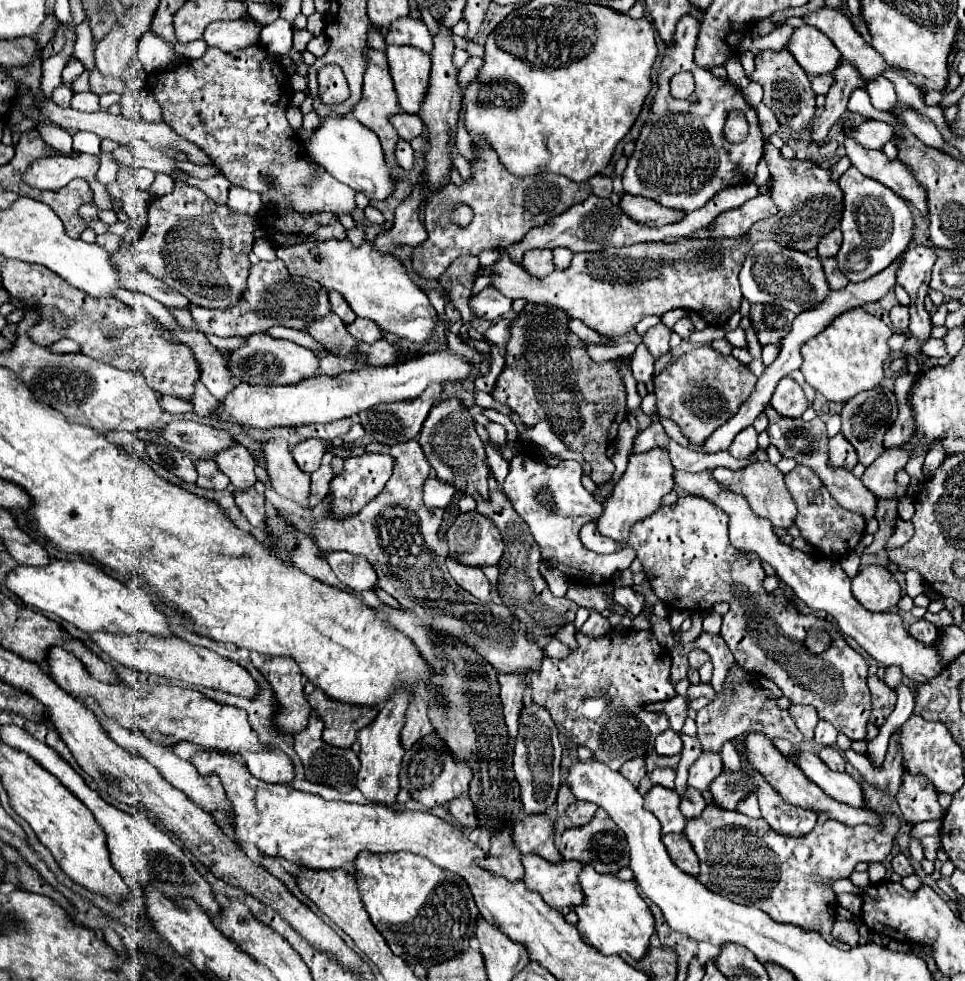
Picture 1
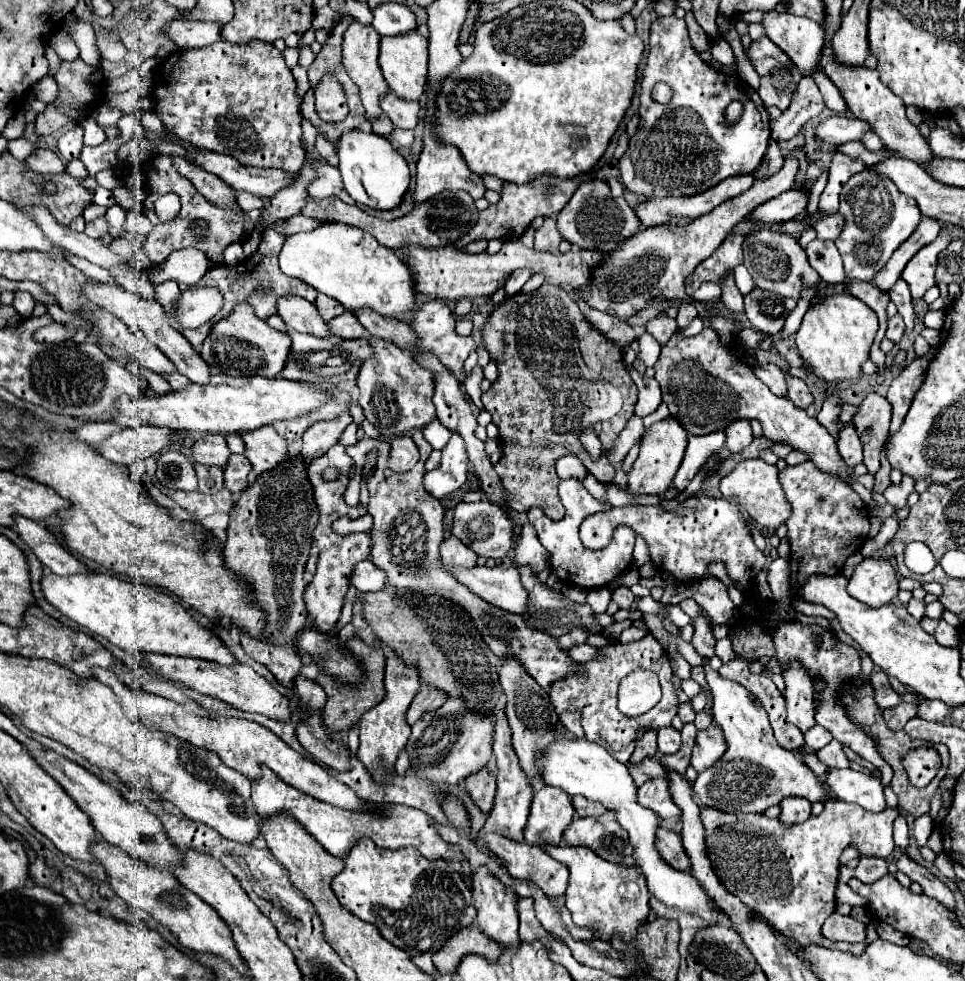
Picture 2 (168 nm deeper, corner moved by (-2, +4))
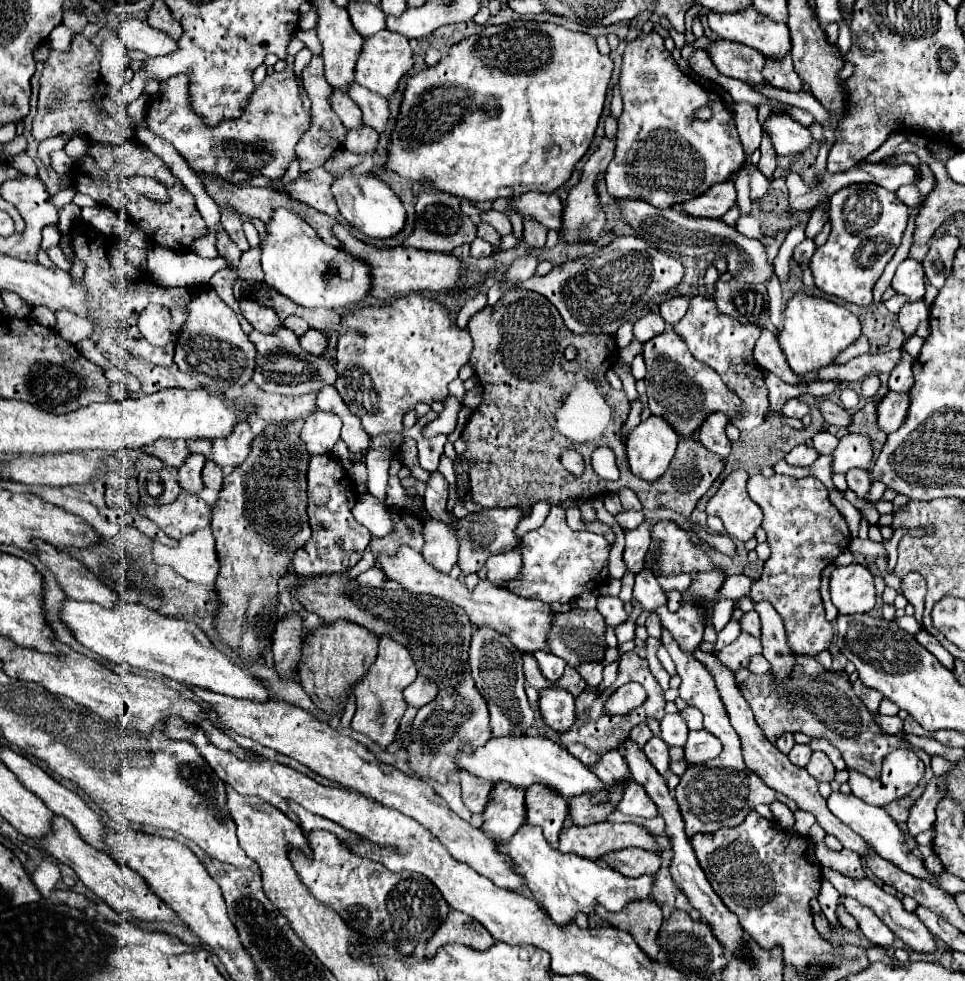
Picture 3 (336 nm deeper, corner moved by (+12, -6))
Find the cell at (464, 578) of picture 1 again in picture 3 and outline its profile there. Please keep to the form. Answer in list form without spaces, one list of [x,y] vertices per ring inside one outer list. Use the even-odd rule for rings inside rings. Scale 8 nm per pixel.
[[[424,519],[422,557],[442,573],[450,573],[458,559],[458,539],[452,525],[440,519]]]

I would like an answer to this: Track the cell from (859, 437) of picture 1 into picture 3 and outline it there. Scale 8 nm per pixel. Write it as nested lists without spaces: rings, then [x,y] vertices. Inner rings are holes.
[[[852,469],[852,471],[846,471],[846,483],[848,483],[848,489],[852,489],[860,499],[864,499],[872,481],[870,481],[868,471]]]

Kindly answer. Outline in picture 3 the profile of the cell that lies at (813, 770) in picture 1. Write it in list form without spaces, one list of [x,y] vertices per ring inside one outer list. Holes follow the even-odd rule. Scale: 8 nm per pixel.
[[[832,793],[828,797],[828,809],[844,823],[848,825],[852,831],[856,831],[860,837],[864,837],[864,841],[884,859],[888,859],[890,863],[894,863],[900,871],[916,877],[916,879],[924,879],[928,881],[930,885],[934,887],[940,887],[938,885],[938,875],[928,871],[924,867],[924,859],[922,857],[914,857],[910,853],[910,849],[906,847],[906,841],[904,841],[904,833],[900,831],[900,827],[896,825],[896,821],[882,809],[882,807],[872,807],[872,805],[866,805],[862,803],[860,799],[856,799],[854,795],[844,795],[844,793]]]

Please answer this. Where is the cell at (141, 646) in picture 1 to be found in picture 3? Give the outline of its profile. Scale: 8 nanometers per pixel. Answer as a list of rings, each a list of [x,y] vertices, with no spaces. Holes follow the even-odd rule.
[[[190,687],[190,689],[194,691],[194,695],[198,699],[212,705],[218,711],[222,723],[226,727],[230,727],[232,731],[236,731],[238,735],[250,737],[264,747],[270,747],[286,757],[296,759],[298,763],[306,765],[314,773],[318,773],[334,783],[340,783],[346,789],[356,789],[358,793],[364,793],[364,795],[372,797],[374,801],[378,801],[386,807],[392,807],[406,817],[412,817],[422,827],[426,827],[432,835],[436,835],[436,839],[440,839],[440,843],[448,849],[448,853],[452,857],[468,863],[476,873],[488,877],[498,887],[512,889],[512,891],[518,891],[524,887],[524,879],[512,871],[510,859],[496,851],[494,839],[488,837],[482,829],[476,829],[470,823],[466,823],[464,819],[460,819],[454,811],[450,811],[446,801],[440,795],[436,795],[426,781],[414,779],[392,765],[384,765],[362,743],[338,733],[328,723],[318,721],[314,715],[310,715],[302,707],[290,705],[286,701],[250,703],[246,699],[214,695],[212,691],[204,691],[198,687]]]

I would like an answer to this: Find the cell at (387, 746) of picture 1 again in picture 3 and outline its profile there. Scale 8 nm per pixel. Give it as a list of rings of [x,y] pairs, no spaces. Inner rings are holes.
[[[386,635],[380,637],[376,661],[370,665],[368,673],[354,687],[356,715],[352,719],[352,729],[368,735],[380,747],[388,747],[392,743],[392,739],[396,739],[396,731],[400,727],[400,719],[402,719],[402,715],[404,715],[404,711],[408,707],[406,701],[404,701],[402,691],[416,677],[418,677],[418,671],[416,671],[416,665],[412,663],[410,651],[404,645],[388,639]],[[378,711],[382,713],[382,717],[378,717]]]

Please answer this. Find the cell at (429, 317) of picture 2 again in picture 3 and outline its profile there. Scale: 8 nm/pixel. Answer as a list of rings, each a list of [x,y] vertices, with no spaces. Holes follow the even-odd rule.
[[[418,293],[402,295],[392,303],[362,307],[356,311],[348,311],[342,315],[344,327],[338,333],[338,347],[336,347],[336,383],[340,397],[362,419],[364,429],[370,435],[378,435],[384,431],[400,433],[402,417],[406,411],[414,409],[418,403],[434,403],[442,401],[448,395],[448,383],[458,377],[458,371],[464,363],[468,363],[472,351],[472,339],[466,331],[458,329],[444,305],[436,299],[422,297]]]

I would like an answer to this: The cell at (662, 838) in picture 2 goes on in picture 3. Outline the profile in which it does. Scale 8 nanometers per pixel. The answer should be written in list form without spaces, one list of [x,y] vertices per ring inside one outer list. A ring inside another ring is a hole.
[[[624,849],[614,851],[608,859],[600,859],[614,871],[626,877],[640,877],[640,875],[654,875],[660,869],[660,855],[646,851],[646,849]]]

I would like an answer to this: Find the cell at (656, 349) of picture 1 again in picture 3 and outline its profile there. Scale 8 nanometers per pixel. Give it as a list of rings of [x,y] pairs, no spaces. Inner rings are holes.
[[[646,313],[644,317],[640,317],[636,323],[634,323],[634,337],[640,341],[640,343],[646,343],[648,339],[660,335],[662,331],[666,329],[666,323],[664,319],[658,315],[658,313]]]

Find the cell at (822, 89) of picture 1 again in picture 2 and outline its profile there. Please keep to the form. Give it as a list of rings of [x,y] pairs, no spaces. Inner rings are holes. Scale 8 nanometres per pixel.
[[[804,75],[798,83],[796,93],[792,95],[790,107],[776,119],[770,121],[772,139],[792,139],[806,121],[820,115],[824,109],[824,99],[820,95],[820,89],[816,81],[810,75]]]

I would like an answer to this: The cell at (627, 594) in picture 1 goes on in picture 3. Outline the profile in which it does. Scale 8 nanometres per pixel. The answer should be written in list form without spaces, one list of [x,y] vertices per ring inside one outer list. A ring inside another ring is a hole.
[[[600,595],[598,603],[596,603],[596,611],[600,611],[600,615],[604,615],[604,621],[610,627],[622,625],[628,619],[628,613],[624,611],[624,603],[620,601],[620,597]]]

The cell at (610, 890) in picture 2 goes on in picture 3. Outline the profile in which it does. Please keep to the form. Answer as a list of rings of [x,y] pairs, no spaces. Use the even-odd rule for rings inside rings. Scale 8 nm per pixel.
[[[522,825],[510,841],[496,839],[498,851],[510,857],[514,871],[520,873],[526,887],[534,895],[534,899],[546,909],[546,913],[552,917],[554,923],[564,927],[566,923],[574,921],[578,911],[590,913],[598,903],[602,903],[608,911],[620,911],[630,901],[636,899],[648,899],[652,893],[652,879],[654,875],[640,875],[636,879],[624,877],[618,871],[600,865],[596,861],[588,861],[584,857],[572,855],[572,853],[560,853],[558,849],[552,849],[540,827]]]

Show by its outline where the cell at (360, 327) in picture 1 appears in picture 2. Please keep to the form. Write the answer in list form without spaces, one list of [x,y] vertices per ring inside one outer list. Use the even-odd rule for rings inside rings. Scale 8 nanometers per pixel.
[[[346,311],[340,317],[334,317],[332,321],[328,321],[330,331],[342,339],[360,339],[360,337],[368,337],[366,329],[362,329],[360,321],[352,315],[352,311]]]

